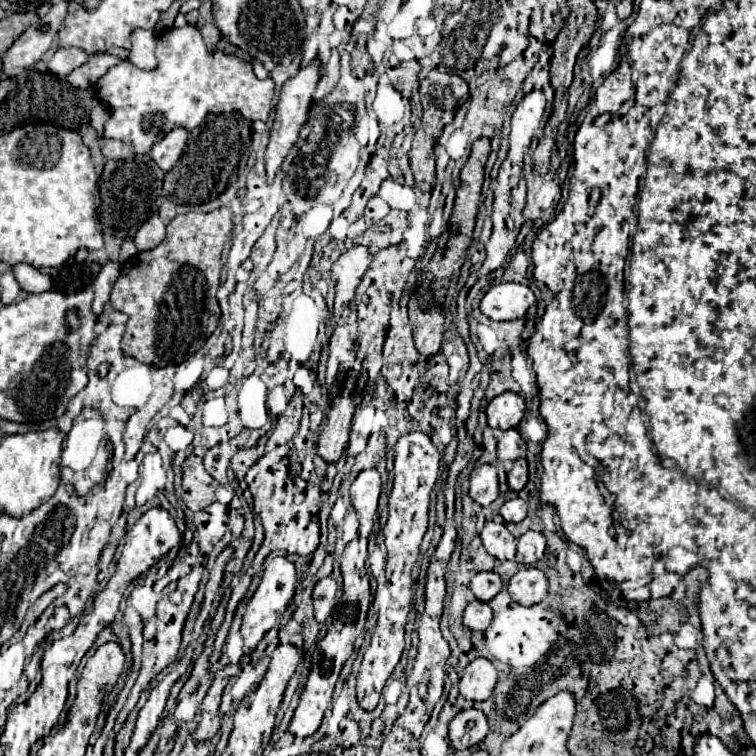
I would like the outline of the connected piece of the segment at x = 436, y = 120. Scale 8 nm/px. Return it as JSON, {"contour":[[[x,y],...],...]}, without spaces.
{"contour":[[[432,69],[424,81],[420,81],[420,99],[422,99],[422,125],[414,135],[412,141],[412,149],[410,149],[410,169],[414,173],[416,185],[422,191],[432,191],[434,187],[434,177],[436,177],[436,159],[434,159],[434,145],[442,133],[442,129],[454,119],[454,113],[460,105],[466,103],[468,99],[468,83],[458,77],[458,75],[448,75],[448,73],[440,73],[438,69]]]}

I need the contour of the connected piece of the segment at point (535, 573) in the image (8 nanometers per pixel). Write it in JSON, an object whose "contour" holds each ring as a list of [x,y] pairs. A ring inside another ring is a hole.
{"contour":[[[524,567],[510,579],[508,593],[520,605],[536,605],[548,593],[548,579],[540,569]]]}

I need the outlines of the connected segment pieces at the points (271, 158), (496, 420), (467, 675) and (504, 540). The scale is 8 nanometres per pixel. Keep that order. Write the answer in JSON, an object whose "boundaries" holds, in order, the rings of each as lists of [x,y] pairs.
{"boundaries":[[[[312,61],[306,69],[300,69],[282,87],[280,101],[276,105],[276,119],[274,119],[274,125],[270,129],[270,143],[268,143],[266,157],[264,157],[266,159],[266,177],[268,177],[268,183],[272,183],[272,179],[276,177],[276,171],[280,169],[282,161],[286,159],[286,155],[292,151],[302,125],[308,121],[308,111],[310,111],[310,105],[312,105],[312,95],[314,95],[314,89],[318,85],[318,79],[320,79],[320,75],[318,75],[318,61]]],[[[506,391],[494,397],[486,409],[488,425],[496,429],[512,429],[524,417],[524,399],[518,393]]],[[[474,659],[460,677],[460,695],[468,701],[486,701],[496,685],[496,667],[488,659]]],[[[486,521],[482,533],[482,543],[486,551],[496,559],[514,559],[516,555],[516,537],[506,529],[502,521]]]]}

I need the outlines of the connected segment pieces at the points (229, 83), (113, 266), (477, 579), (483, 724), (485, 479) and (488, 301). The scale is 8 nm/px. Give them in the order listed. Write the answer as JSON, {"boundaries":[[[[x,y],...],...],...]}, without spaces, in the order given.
{"boundaries":[[[[186,25],[182,29],[168,29],[158,37],[156,57],[158,67],[152,71],[142,71],[130,61],[122,61],[108,69],[108,73],[96,83],[96,93],[110,111],[104,137],[130,141],[134,153],[148,153],[152,145],[162,141],[172,129],[182,127],[192,131],[210,113],[220,115],[236,111],[250,121],[268,121],[272,111],[274,81],[258,79],[252,63],[236,55],[220,49],[210,51],[196,27]]],[[[106,261],[94,281],[94,305],[92,305],[92,311],[96,315],[102,313],[104,305],[108,303],[108,297],[110,297],[110,291],[114,287],[114,281],[118,279],[118,273],[120,273],[120,263],[118,261]]],[[[476,573],[470,581],[470,591],[476,595],[480,601],[490,601],[502,591],[502,577],[498,573]]],[[[464,709],[450,721],[450,743],[454,749],[470,749],[488,735],[488,719],[478,709]]],[[[494,465],[478,467],[470,477],[470,497],[486,507],[498,497],[498,475]]],[[[500,283],[486,291],[480,309],[492,321],[512,321],[524,317],[528,307],[534,303],[534,293],[522,283]]]]}

